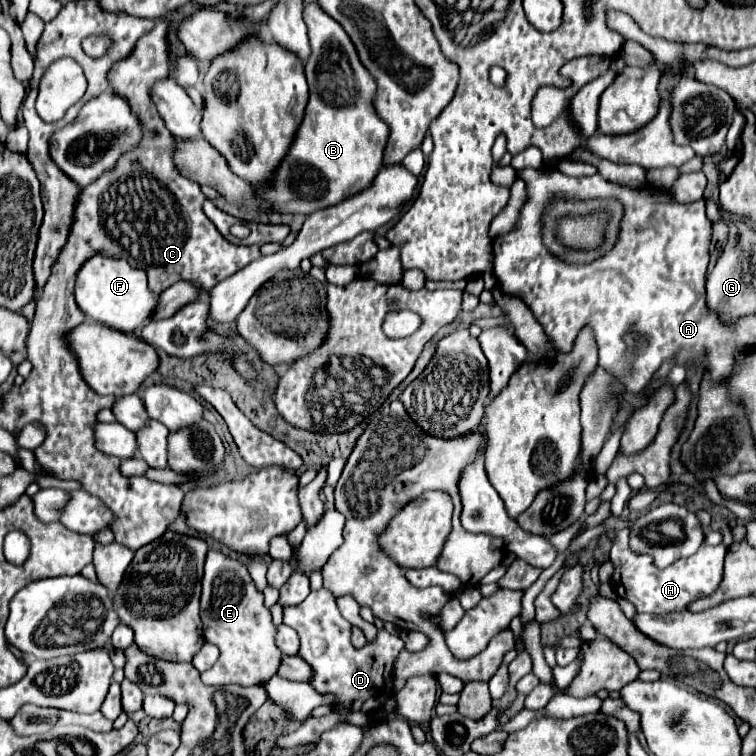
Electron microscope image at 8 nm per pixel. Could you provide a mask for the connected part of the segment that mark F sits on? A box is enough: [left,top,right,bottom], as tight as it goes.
[75,255,159,333]

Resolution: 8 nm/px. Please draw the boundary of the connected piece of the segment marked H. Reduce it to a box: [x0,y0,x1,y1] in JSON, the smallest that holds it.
[611,531,727,613]

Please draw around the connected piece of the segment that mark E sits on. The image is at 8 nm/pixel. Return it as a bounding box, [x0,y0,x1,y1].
[201,551,283,687]

